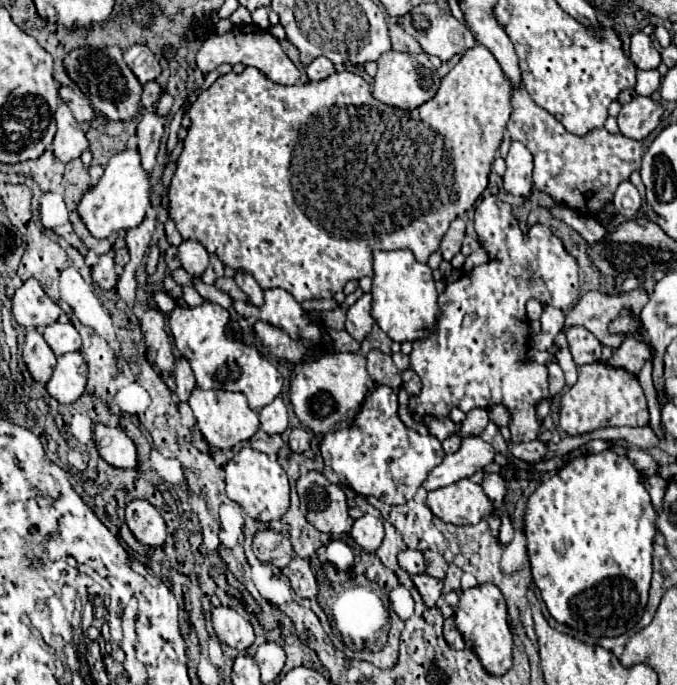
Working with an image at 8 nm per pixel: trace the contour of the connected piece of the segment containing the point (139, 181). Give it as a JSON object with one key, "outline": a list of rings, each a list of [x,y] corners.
{"outline":[[[125,148],[109,158],[105,174],[101,176],[97,186],[81,198],[79,214],[95,238],[109,238],[113,230],[129,230],[141,226],[141,222],[145,220],[145,212],[151,206],[151,192],[153,180],[151,174],[145,172],[145,168],[141,166],[137,148]]]}

